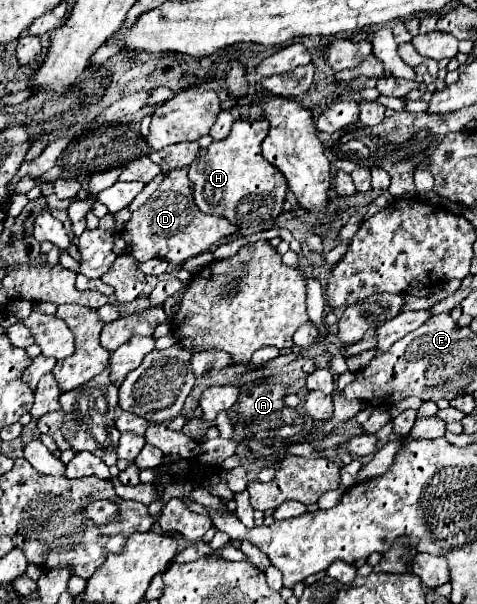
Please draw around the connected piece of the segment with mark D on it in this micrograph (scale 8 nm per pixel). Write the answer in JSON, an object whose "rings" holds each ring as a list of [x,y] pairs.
{"rings":[[[174,169],[170,171],[160,187],[152,193],[152,197],[132,213],[130,223],[124,227],[124,233],[128,233],[128,253],[138,261],[150,261],[150,259],[164,259],[174,267],[180,267],[186,259],[192,259],[200,253],[206,253],[214,243],[218,243],[224,237],[236,235],[238,227],[230,223],[226,217],[206,215],[196,209],[192,191],[190,191],[190,179],[186,175],[186,169]]]}

